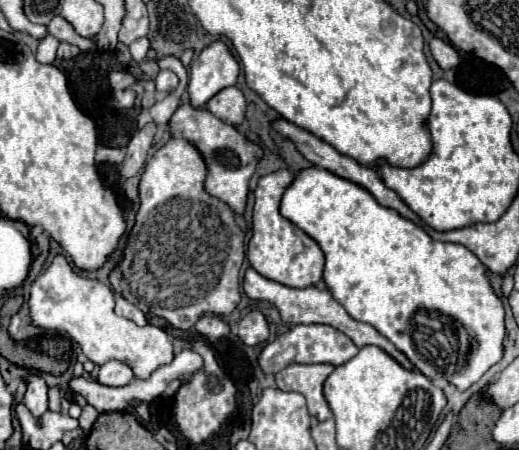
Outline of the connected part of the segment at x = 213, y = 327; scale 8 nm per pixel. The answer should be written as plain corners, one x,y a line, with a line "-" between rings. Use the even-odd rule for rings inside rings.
214,315
200,317
200,319
196,321
194,329
196,329
206,341
212,341
212,339
224,337
224,335
228,335
228,331
230,331
230,327
228,327
220,317
214,317

